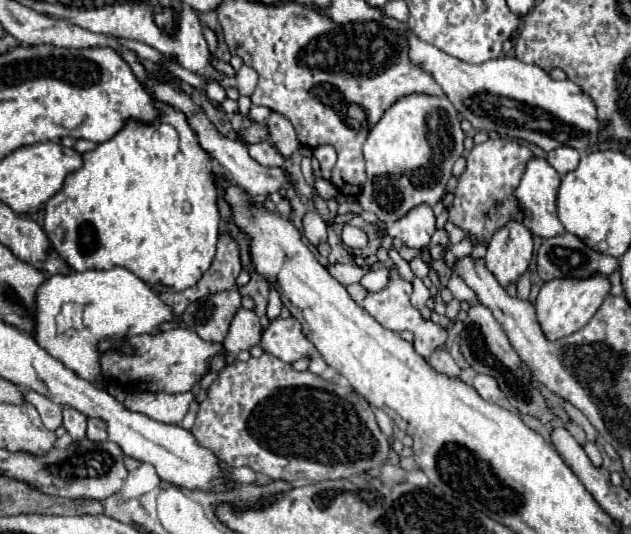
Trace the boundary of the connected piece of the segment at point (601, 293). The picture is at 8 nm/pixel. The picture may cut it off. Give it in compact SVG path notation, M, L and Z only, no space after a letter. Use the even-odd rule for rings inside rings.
M590 275L588 279L552 279L544 283L534 303L538 323L542 325L544 335L550 341L556 341L582 329L592 319L592 315L598 311L598 307L610 293L610 287L612 285L606 275Z

